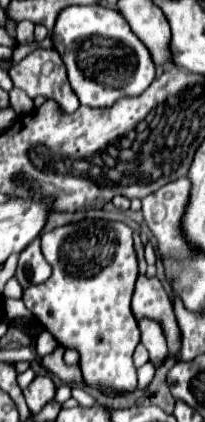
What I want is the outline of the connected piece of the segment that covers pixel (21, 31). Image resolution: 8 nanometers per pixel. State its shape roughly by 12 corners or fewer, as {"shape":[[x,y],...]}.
{"shape":[[16,22],[18,44],[34,42],[34,24]]}

